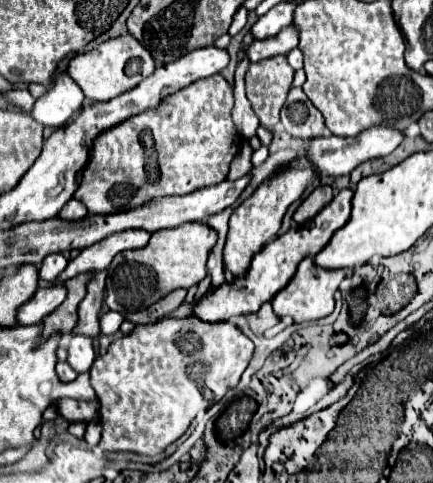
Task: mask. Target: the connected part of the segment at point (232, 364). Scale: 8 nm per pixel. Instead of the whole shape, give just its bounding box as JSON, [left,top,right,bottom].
[90,315,254,455]

